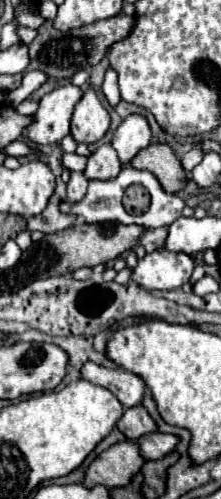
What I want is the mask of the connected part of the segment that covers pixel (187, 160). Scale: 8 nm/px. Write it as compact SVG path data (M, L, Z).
M197 142L197 144L193 144L193 148L191 148L187 154L183 154L181 164L183 164L183 168L185 168L187 174L189 174L201 160L203 160L203 146L201 146L201 142Z

